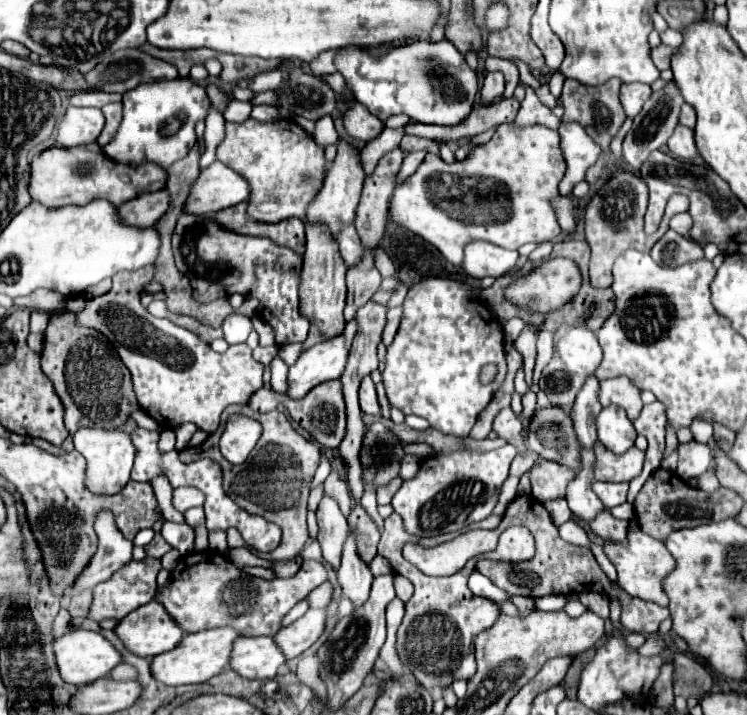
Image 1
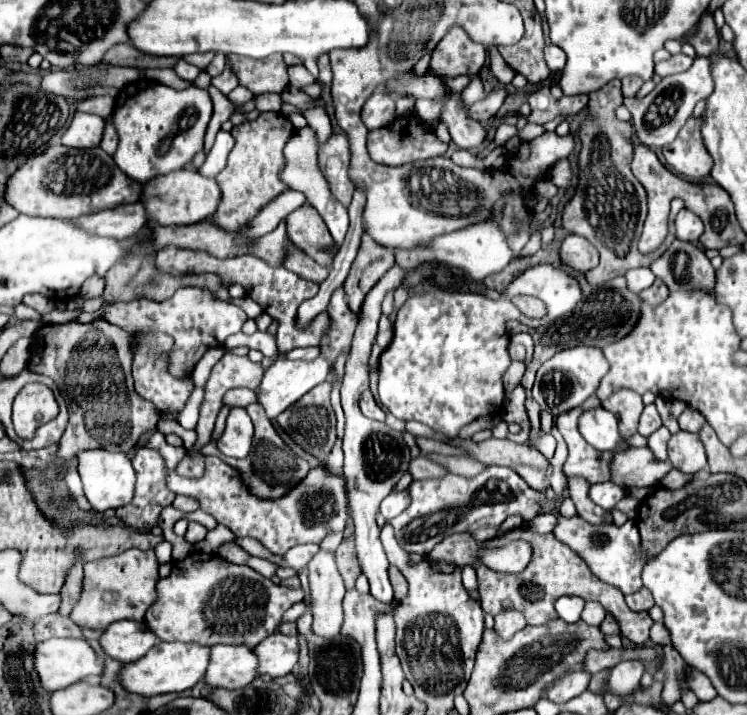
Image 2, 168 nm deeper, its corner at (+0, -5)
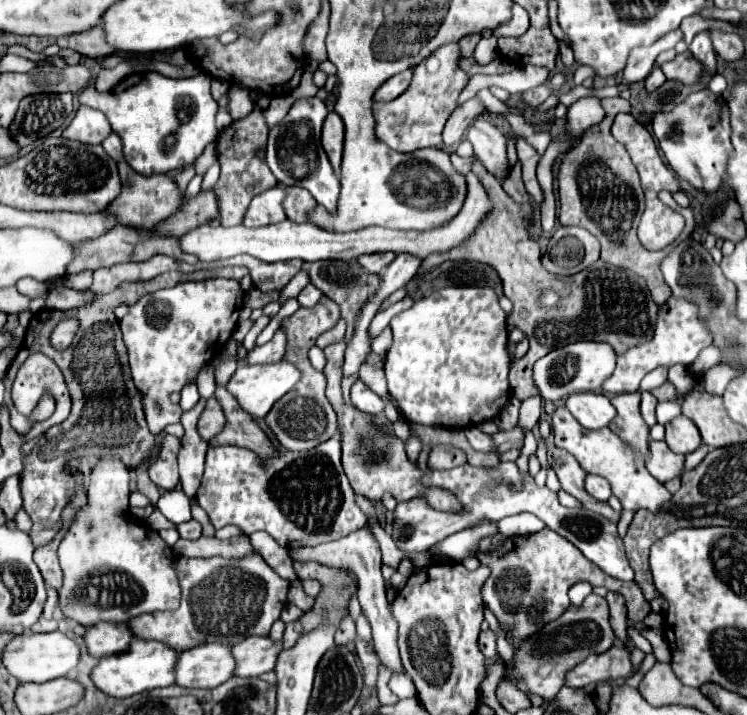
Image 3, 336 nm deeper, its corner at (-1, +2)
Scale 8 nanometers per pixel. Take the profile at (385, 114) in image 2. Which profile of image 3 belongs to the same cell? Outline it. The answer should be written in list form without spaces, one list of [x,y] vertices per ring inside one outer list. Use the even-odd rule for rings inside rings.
[[[405,70],[401,74],[391,76],[387,82],[381,84],[381,88],[375,92],[373,100],[375,102],[391,102],[391,100],[395,100],[397,96],[401,96],[407,90],[407,86],[411,82],[411,76],[413,76],[411,70]]]

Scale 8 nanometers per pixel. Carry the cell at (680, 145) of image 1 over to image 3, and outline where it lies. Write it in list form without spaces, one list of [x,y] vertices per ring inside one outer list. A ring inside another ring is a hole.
[[[711,90],[693,92],[687,98],[687,104],[679,104],[671,116],[655,116],[651,126],[659,148],[681,180],[687,180],[693,188],[707,194],[719,190],[727,166],[727,156],[731,152],[729,108],[719,94],[713,94]]]

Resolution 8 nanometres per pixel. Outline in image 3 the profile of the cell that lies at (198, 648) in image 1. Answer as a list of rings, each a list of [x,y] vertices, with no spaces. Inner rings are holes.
[[[135,640],[127,652],[113,654],[109,658],[103,658],[99,666],[93,670],[93,682],[99,690],[113,698],[129,698],[133,694],[165,688],[175,684],[175,666],[179,662],[179,654],[175,648],[159,642],[159,640]]]

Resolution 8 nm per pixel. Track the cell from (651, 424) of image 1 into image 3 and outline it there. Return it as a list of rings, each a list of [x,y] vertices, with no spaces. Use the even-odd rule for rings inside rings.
[[[643,392],[643,400],[641,400],[641,414],[643,414],[643,420],[649,424],[649,426],[655,426],[657,424],[657,418],[655,418],[655,406],[657,406],[657,398],[649,392]]]

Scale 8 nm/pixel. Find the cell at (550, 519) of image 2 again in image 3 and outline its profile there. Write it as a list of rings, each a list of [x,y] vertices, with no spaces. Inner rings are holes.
[[[515,514],[515,516],[507,516],[499,522],[499,532],[503,536],[533,534],[533,532],[539,532],[543,528],[545,528],[545,524],[533,514]]]

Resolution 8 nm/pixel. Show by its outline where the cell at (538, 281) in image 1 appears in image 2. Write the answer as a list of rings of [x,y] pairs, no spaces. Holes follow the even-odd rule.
[[[536,265],[524,271],[508,285],[506,293],[500,295],[498,301],[492,301],[483,294],[447,291],[441,288],[420,295],[410,295],[408,301],[396,313],[394,339],[388,345],[388,349],[380,355],[380,383],[378,383],[380,403],[394,417],[402,421],[418,421],[448,437],[456,437],[464,425],[488,413],[498,413],[498,409],[502,409],[504,405],[506,395],[502,387],[502,377],[510,367],[506,323],[514,319],[529,328],[552,323],[558,317],[570,313],[578,305],[580,297],[582,293],[576,279],[570,277],[562,267],[552,267],[552,265]],[[514,295],[532,295],[542,299],[546,305],[546,315],[542,319],[526,317],[510,301]]]

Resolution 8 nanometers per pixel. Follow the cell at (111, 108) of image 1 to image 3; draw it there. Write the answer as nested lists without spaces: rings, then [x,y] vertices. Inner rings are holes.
[[[111,132],[105,140],[103,140],[103,148],[105,152],[117,160],[119,164],[119,176],[123,180],[123,192],[121,196],[115,198],[115,204],[109,204],[109,212],[113,212],[119,220],[119,224],[131,224],[131,226],[137,226],[137,228],[155,228],[155,224],[167,220],[169,216],[173,216],[175,212],[179,212],[183,208],[183,202],[185,202],[185,192],[175,184],[173,176],[169,174],[153,174],[153,176],[143,176],[143,174],[137,174],[133,168],[129,168],[129,164],[123,160],[123,154],[119,150],[119,142],[121,138]]]

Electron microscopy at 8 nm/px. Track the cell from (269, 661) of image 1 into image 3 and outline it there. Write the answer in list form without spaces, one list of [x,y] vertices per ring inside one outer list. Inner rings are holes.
[[[201,644],[191,650],[181,652],[179,656],[179,668],[175,668],[177,686],[187,688],[217,688],[229,678],[235,676],[235,656],[231,652],[229,644]]]

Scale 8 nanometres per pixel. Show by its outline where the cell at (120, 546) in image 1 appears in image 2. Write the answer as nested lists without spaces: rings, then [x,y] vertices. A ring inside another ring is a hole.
[[[77,470],[68,472],[65,476],[65,481],[67,486],[70,487],[70,491],[77,496],[77,501],[80,501],[80,507],[82,509],[92,509],[84,496],[82,482]]]

